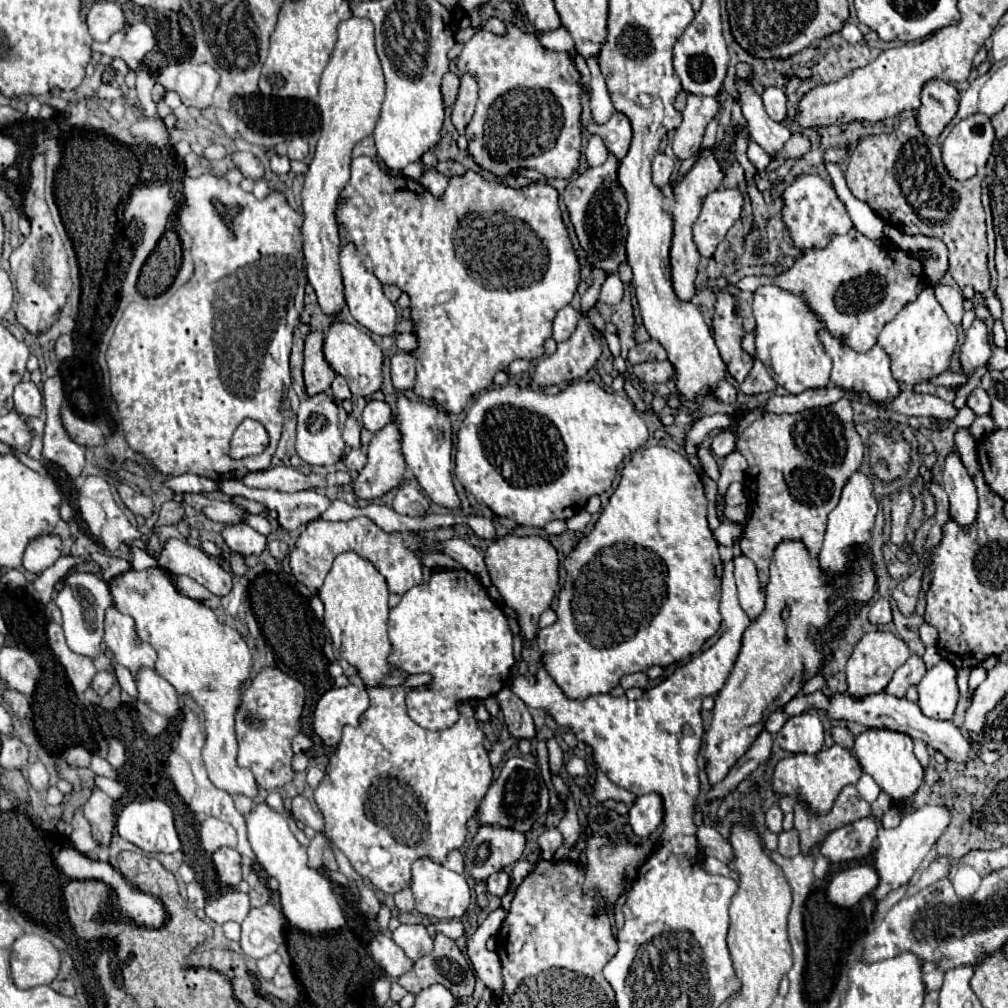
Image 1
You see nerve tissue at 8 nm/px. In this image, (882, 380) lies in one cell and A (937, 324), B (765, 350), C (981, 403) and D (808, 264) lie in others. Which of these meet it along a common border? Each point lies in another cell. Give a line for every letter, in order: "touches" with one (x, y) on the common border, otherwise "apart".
A: touches (890, 363)
B: touches (827, 353)
C: apart
D: touches (847, 344)

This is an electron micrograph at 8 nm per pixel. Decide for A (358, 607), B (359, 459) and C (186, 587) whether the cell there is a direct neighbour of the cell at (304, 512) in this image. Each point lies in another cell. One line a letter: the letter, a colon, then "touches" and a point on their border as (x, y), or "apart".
A: apart
B: apart
C: apart

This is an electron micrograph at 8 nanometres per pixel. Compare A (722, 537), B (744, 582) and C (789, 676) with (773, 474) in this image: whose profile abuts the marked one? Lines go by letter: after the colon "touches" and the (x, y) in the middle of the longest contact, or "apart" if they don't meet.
A: touches (743, 533)
B: touches (756, 571)
C: touches (777, 546)

